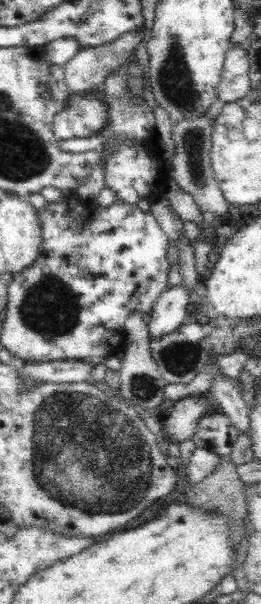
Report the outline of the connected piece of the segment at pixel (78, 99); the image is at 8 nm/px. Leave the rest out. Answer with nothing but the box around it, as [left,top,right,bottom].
[53,88,108,139]

